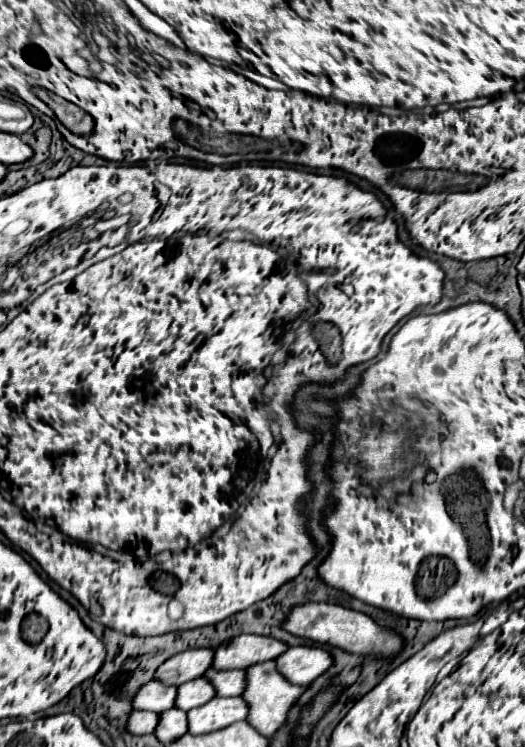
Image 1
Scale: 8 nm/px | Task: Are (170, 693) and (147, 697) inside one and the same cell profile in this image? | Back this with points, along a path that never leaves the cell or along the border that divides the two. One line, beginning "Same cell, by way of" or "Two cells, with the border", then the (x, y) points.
Same cell, by way of (152, 701)

